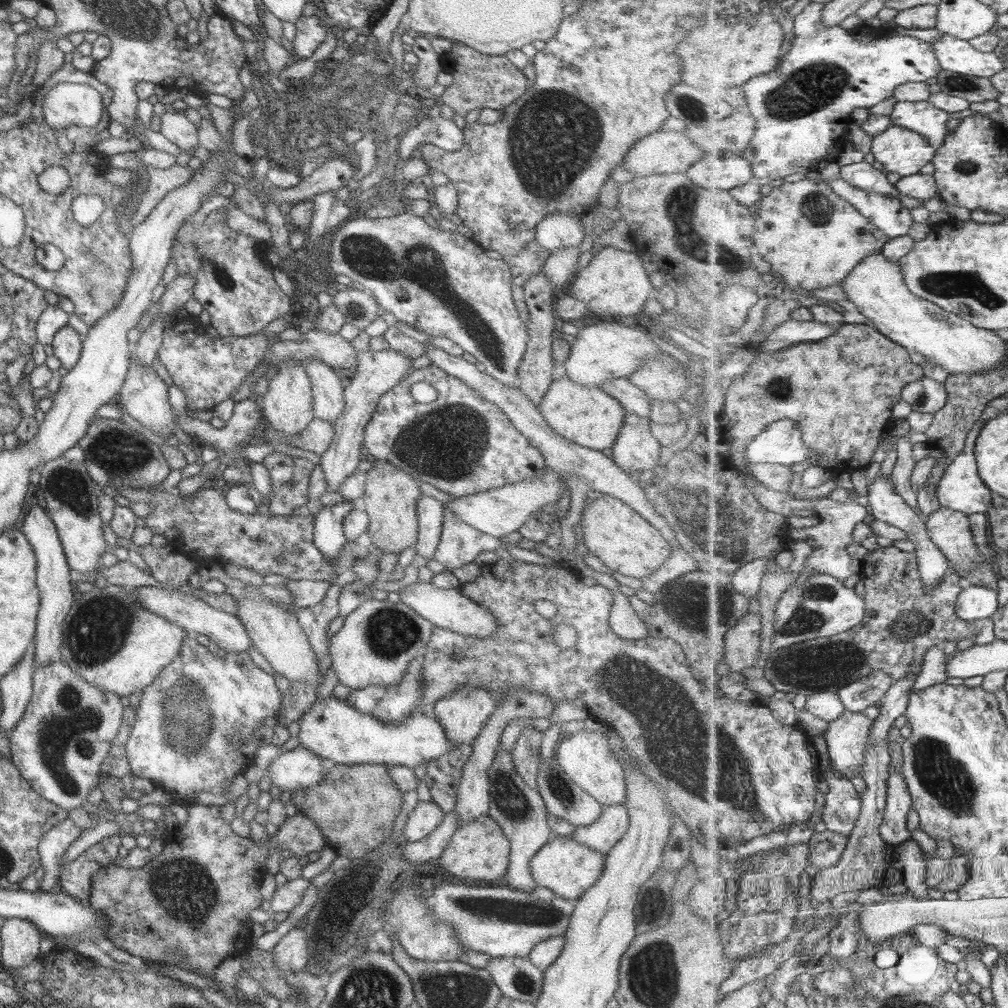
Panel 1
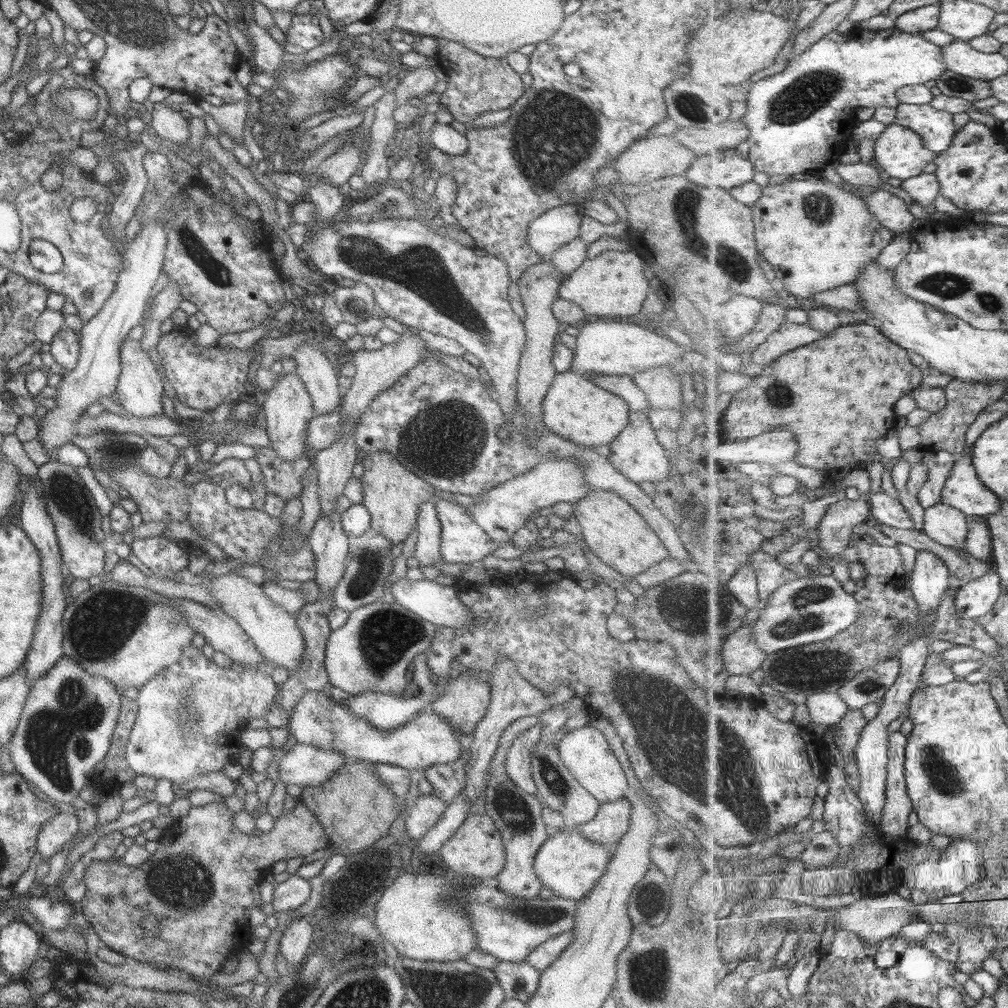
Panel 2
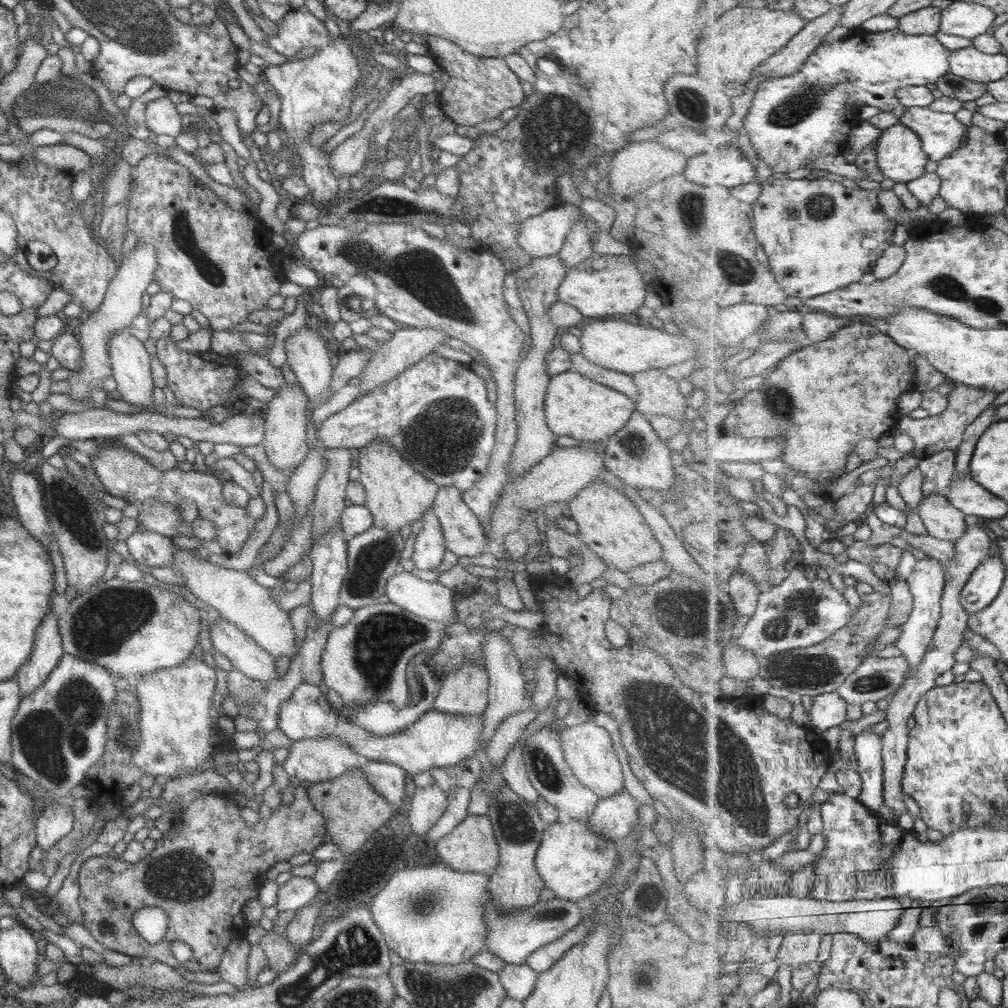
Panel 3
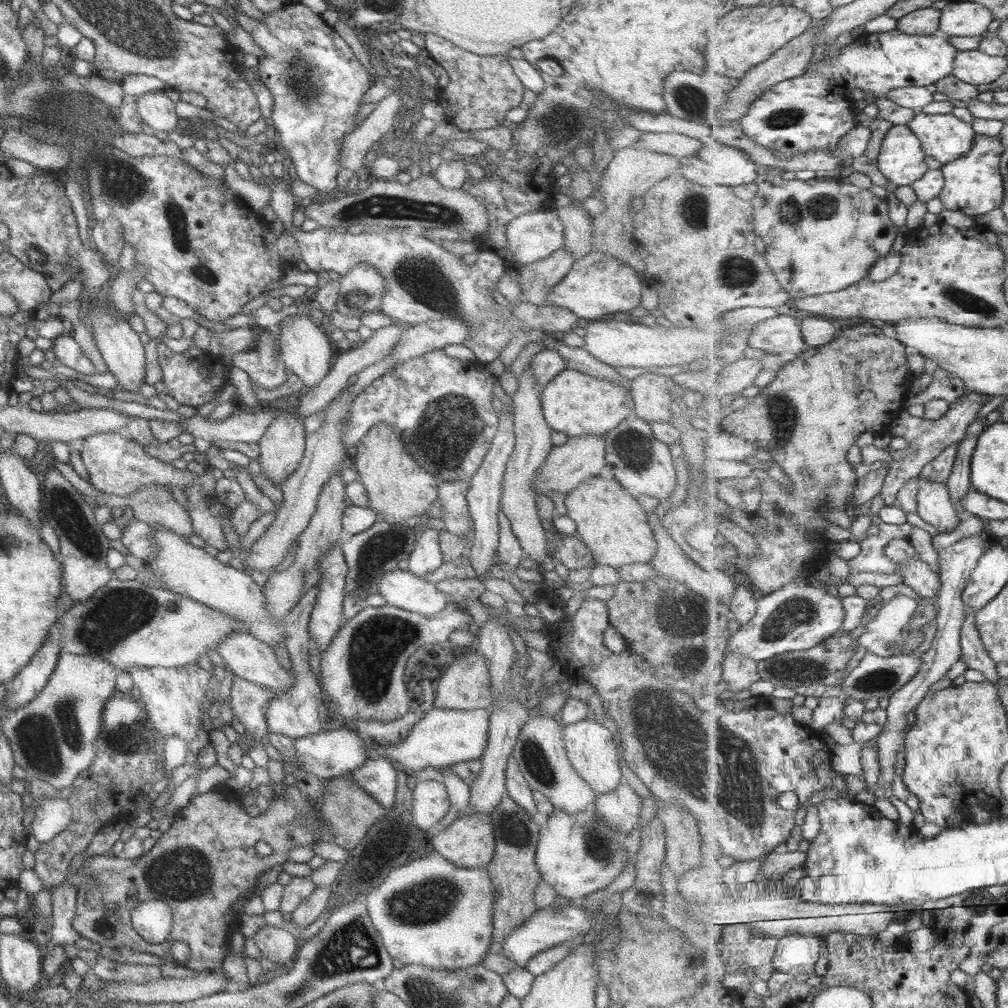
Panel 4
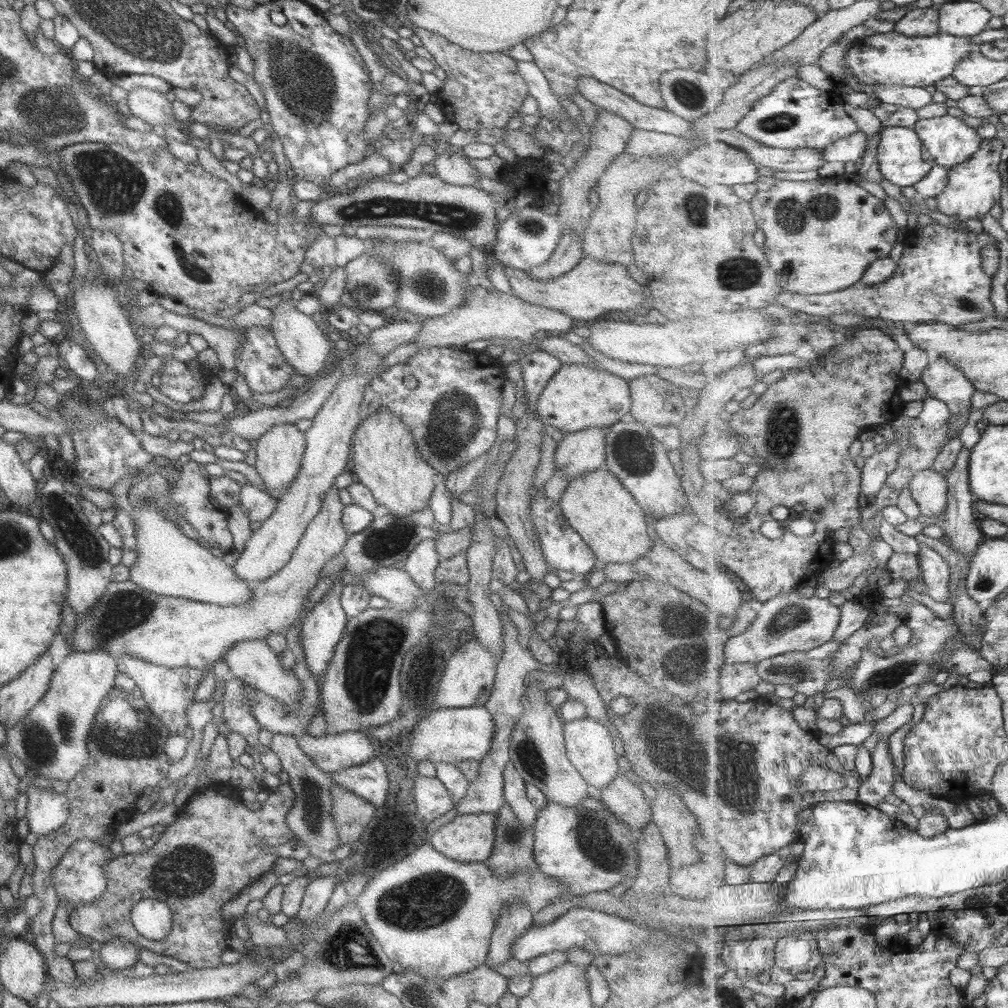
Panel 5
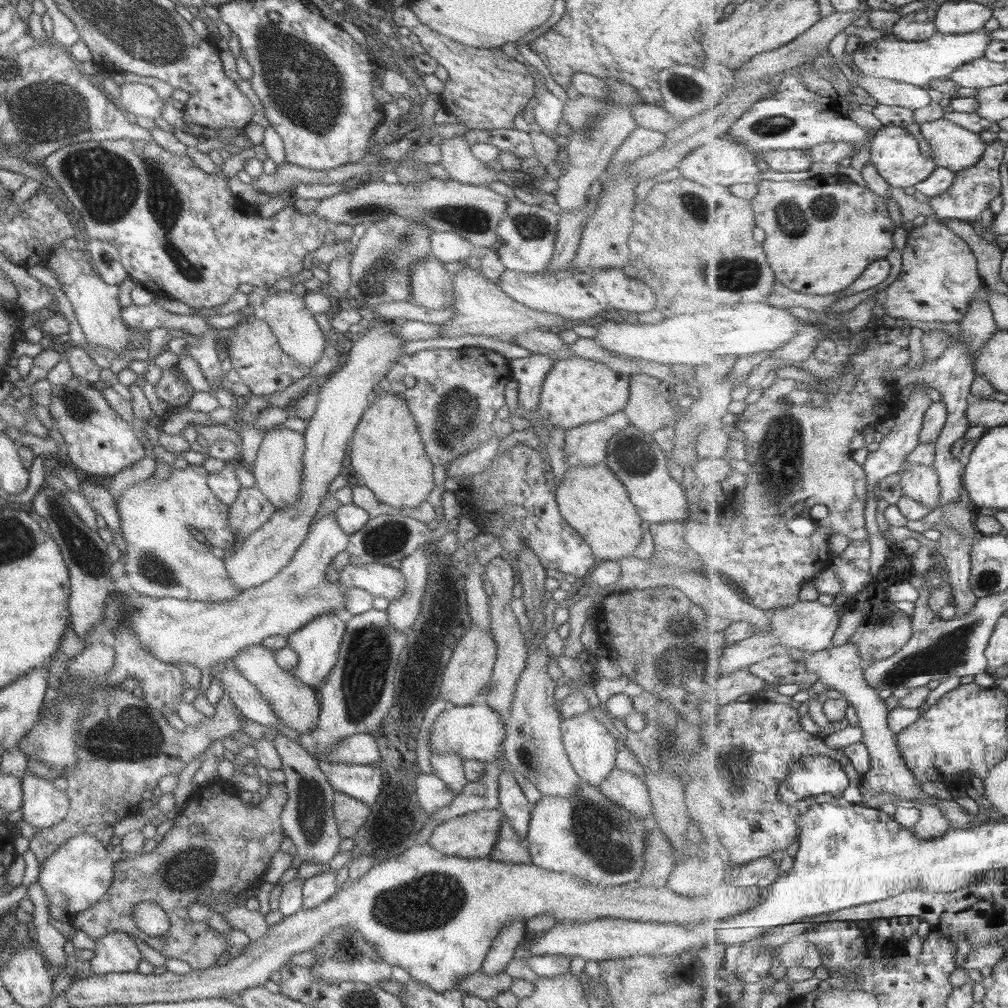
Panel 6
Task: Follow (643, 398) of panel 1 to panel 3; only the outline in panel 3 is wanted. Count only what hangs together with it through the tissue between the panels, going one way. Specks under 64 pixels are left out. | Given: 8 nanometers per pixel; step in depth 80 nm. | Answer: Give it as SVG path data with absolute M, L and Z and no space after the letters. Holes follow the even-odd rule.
M571 353L569 370L571 372L580 373L581 376L592 381L597 381L599 384L605 385L607 388L615 389L629 400L635 402L637 397L637 388L632 381L632 376L612 370L605 370L600 366L591 364L589 360L585 360L583 354Z

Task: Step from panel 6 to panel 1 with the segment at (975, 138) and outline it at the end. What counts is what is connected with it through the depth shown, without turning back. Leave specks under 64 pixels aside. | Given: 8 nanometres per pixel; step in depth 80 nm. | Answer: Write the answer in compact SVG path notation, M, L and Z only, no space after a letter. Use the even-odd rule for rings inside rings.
M929 101L898 102L890 115L895 125L921 133L936 149L944 145L951 133L947 130L950 112Z

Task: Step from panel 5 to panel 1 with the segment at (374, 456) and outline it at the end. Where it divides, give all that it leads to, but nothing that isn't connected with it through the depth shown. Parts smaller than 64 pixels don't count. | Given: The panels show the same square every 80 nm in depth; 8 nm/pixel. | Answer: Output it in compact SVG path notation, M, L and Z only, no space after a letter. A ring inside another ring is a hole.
M374 460L372 469L366 471L363 494L359 498L359 506L368 516L366 533L371 537L371 546L380 554L399 555L405 549L415 546L416 500L421 496L418 481L408 473L384 460Z

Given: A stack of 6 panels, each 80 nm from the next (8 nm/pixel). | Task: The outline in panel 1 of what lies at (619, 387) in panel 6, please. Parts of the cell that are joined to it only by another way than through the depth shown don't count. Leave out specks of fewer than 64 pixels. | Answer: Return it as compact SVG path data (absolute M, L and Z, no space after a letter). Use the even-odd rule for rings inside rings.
M559 371L536 406L543 421L561 438L597 451L612 447L625 416L625 410L621 408L621 404L611 396L605 395L600 388L577 386Z

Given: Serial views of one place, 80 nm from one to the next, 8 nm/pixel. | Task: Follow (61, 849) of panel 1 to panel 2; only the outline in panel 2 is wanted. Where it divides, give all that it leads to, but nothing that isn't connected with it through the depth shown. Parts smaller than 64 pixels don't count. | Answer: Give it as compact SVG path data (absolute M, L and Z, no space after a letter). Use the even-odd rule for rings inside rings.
M59 812L51 821L43 823L36 838L36 852L41 860L49 862L53 854L70 842L77 835L78 819L76 816Z

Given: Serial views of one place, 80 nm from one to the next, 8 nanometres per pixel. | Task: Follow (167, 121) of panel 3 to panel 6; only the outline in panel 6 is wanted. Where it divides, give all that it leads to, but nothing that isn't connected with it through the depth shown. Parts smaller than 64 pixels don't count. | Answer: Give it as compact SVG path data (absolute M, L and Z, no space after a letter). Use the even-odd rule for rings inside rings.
M124 82L119 84L119 88L119 97L115 103L121 111L151 120L160 116L164 104L163 97L150 86L138 82Z

